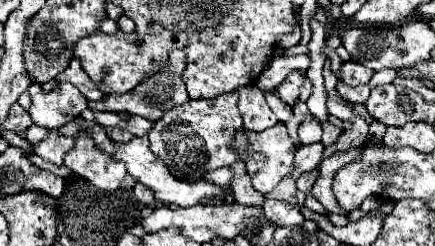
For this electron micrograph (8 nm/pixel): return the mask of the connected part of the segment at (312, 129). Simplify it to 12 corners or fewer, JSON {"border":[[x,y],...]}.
{"border":[[317,118],[299,124],[303,144],[321,142],[321,122]]}

